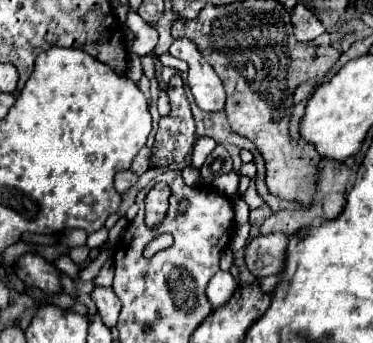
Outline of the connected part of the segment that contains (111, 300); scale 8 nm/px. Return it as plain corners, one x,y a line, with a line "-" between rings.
94,287
90,297
96,303
98,313
100,313
102,321
106,323
106,327
114,327
118,313
120,313
120,299
112,291
112,287

